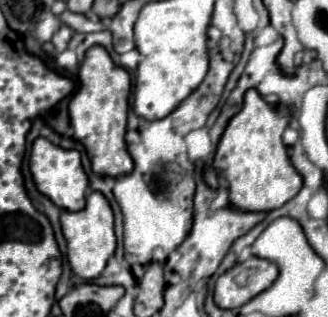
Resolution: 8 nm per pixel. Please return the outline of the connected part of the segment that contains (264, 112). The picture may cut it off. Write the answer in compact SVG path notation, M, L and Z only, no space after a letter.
M255 89L245 93L243 107L227 123L213 157L215 171L227 179L231 207L239 211L271 211L287 203L303 187L303 179L293 169L287 147L281 141L287 123L289 111L271 109Z

